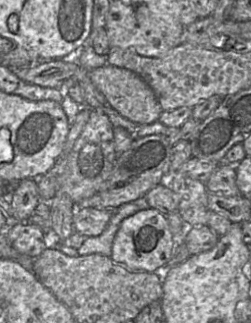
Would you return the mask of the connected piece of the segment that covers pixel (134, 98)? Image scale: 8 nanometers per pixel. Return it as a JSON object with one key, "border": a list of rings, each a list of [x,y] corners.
{"border":[[[108,63],[87,73],[94,86],[122,117],[141,125],[152,124],[159,120],[163,109],[151,87],[136,73]]]}

